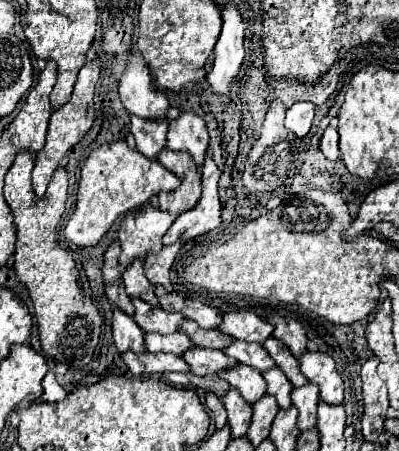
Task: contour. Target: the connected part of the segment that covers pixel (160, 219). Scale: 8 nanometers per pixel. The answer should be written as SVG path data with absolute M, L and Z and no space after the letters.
M143 205L137 211L131 211L123 217L121 227L119 227L119 243L121 243L121 255L119 255L119 267L125 271L135 259L143 259L147 253L159 253L161 239L165 235L165 231L171 227L171 223L175 221L177 215L173 213L165 213L155 209L153 205Z

